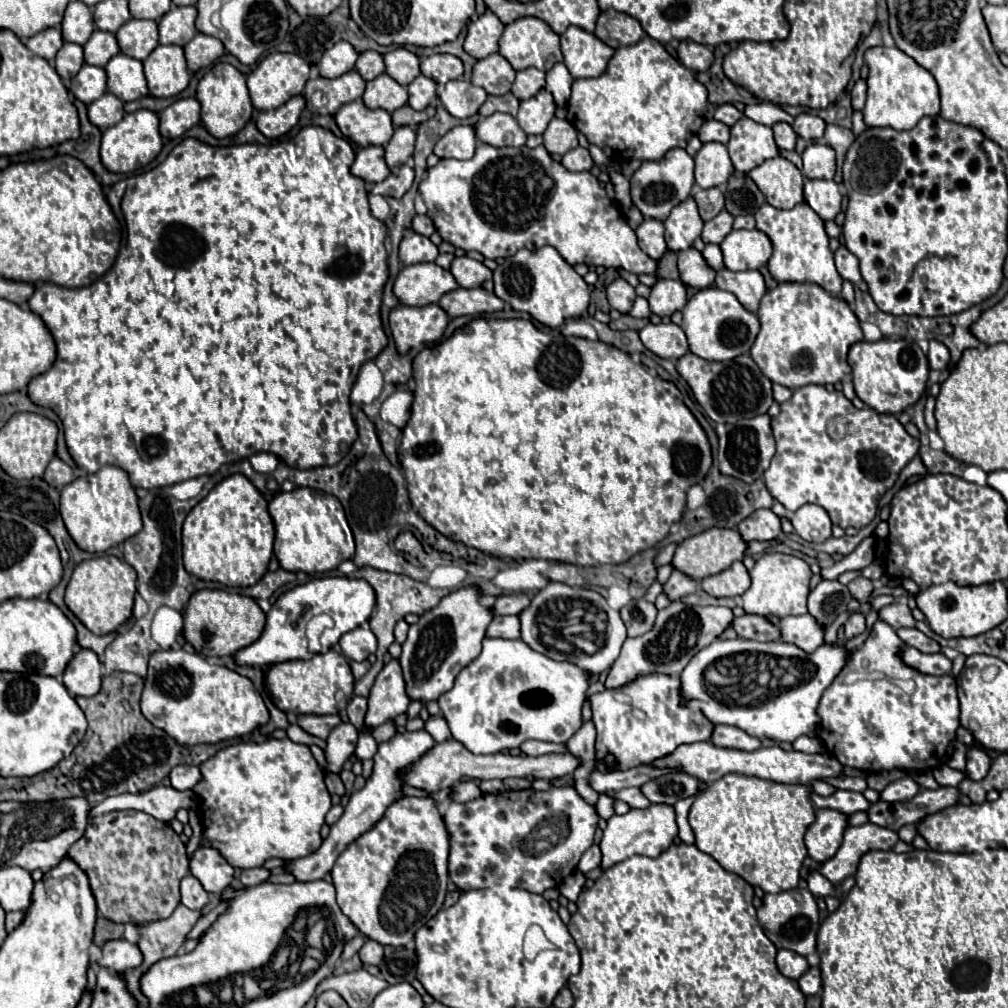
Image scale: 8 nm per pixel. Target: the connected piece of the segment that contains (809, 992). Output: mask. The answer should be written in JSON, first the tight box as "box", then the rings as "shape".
{"box":[798,966,822,996],"shape":[[[810,966],[810,968],[800,976],[798,984],[800,984],[800,990],[802,990],[806,996],[814,996],[814,994],[818,994],[820,988],[822,988],[820,970],[814,968],[814,966]]]}

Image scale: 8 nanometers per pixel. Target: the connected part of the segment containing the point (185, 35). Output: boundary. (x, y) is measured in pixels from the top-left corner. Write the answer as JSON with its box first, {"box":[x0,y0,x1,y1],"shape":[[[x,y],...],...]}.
{"box":[158,6,196,46],"shape":[[[174,6],[158,22],[160,44],[184,46],[192,36],[196,36],[196,8],[194,6]]]}

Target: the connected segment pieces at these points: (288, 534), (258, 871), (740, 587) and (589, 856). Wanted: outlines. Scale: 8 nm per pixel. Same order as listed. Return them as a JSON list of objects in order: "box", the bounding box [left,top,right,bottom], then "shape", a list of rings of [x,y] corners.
[{"box":[268,487,354,574],"shape":[[[295,487],[292,492],[277,492],[268,506],[268,512],[276,526],[274,554],[284,570],[322,574],[353,557],[354,536],[336,497],[308,487]]]},{"box":[240,868,268,886],"shape":[[[246,868],[240,874],[240,882],[244,886],[256,886],[262,884],[268,878],[268,870],[266,868]]]},{"box":[700,560,750,598],"shape":[[[738,560],[730,568],[726,568],[724,572],[704,578],[700,582],[700,586],[708,594],[712,594],[716,598],[722,598],[722,596],[730,596],[732,598],[732,596],[744,594],[750,588],[750,576],[748,576],[746,566]]]},{"box":[578,846,600,874],"shape":[[[590,846],[584,854],[582,854],[582,858],[580,858],[580,862],[578,862],[578,870],[582,872],[582,874],[586,874],[586,872],[590,872],[592,868],[596,868],[596,866],[600,866],[600,848],[598,846]]]}]

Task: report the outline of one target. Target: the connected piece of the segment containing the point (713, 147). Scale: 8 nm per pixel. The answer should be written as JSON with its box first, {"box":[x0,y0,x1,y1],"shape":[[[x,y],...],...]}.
{"box":[694,142,734,188],"shape":[[[706,142],[694,156],[696,160],[696,184],[700,188],[724,186],[734,172],[728,150],[720,142]]]}

